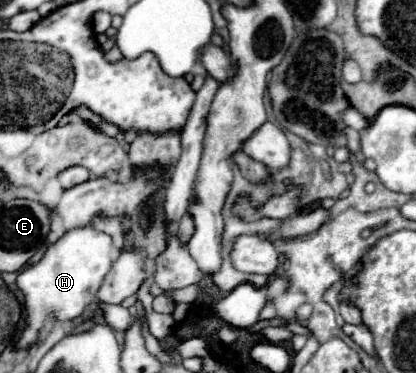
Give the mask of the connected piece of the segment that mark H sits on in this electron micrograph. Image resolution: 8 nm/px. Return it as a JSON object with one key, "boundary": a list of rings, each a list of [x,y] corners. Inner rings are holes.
{"boundary":[[[82,227],[64,233],[56,245],[50,245],[46,249],[46,255],[40,263],[24,269],[18,275],[16,283],[26,297],[28,319],[26,319],[24,333],[16,343],[16,349],[24,349],[32,341],[38,341],[44,323],[52,315],[64,323],[76,319],[82,313],[82,309],[90,301],[94,301],[94,293],[102,285],[104,275],[110,271],[114,257],[116,257],[116,249],[112,245],[112,239],[106,233],[96,231],[94,227]]]}

